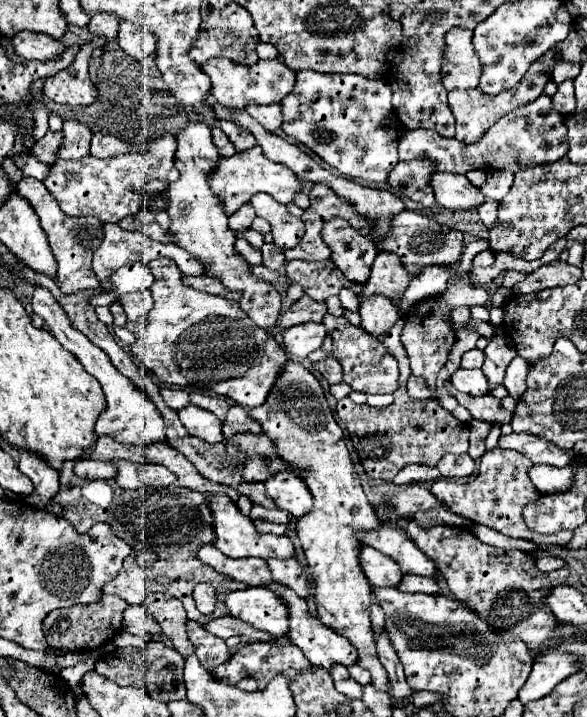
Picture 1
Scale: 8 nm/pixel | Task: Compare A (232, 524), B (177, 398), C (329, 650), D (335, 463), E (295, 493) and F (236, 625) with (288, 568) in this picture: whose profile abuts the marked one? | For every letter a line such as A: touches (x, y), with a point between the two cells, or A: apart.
A: touches (279, 558)
B: apart
C: touches (289, 587)
D: touches (309, 577)
E: apart
F: apart

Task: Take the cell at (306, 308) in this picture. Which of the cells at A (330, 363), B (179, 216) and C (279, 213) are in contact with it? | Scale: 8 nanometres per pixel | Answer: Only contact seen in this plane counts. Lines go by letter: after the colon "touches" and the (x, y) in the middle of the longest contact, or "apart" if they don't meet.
A: apart
B: touches (276, 320)
C: apart

